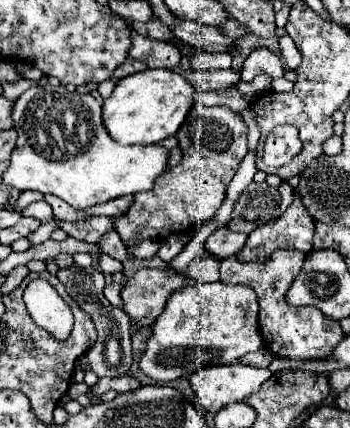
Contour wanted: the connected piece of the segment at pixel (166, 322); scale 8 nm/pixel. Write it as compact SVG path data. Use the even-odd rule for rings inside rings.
M224 282L188 284L168 298L164 312L154 322L152 338L148 340L148 348L140 358L140 370L156 382L170 382L184 376L188 378L198 368L238 362L244 354L256 352L258 348L262 348L262 334L258 324L258 300L256 292L250 286L224 284Z

